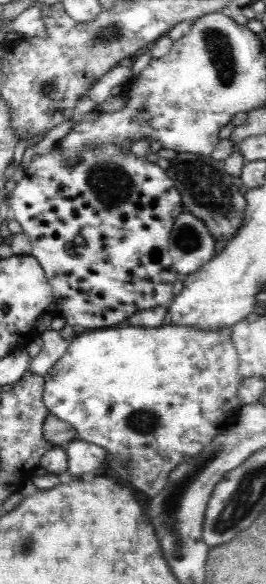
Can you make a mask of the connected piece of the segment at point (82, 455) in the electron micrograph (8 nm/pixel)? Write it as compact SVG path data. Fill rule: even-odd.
M83 440L68 442L65 445L65 453L68 459L67 477L91 475L107 459L105 448Z

